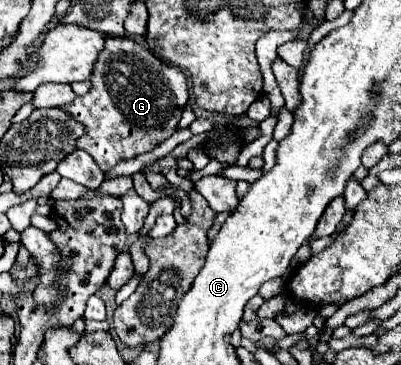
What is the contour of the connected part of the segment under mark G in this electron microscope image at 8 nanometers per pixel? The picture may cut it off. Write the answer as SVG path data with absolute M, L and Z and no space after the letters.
M107 37L105 49L93 67L91 85L87 95L77 97L61 109L85 125L87 131L77 139L77 147L87 151L103 171L111 171L121 161L149 153L169 139L189 99L183 71L161 63L131 37Z

